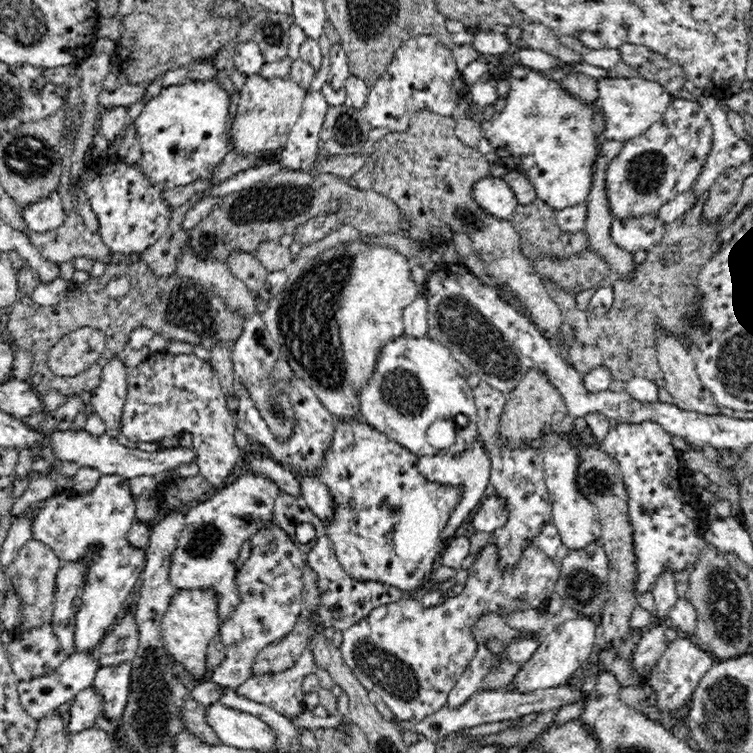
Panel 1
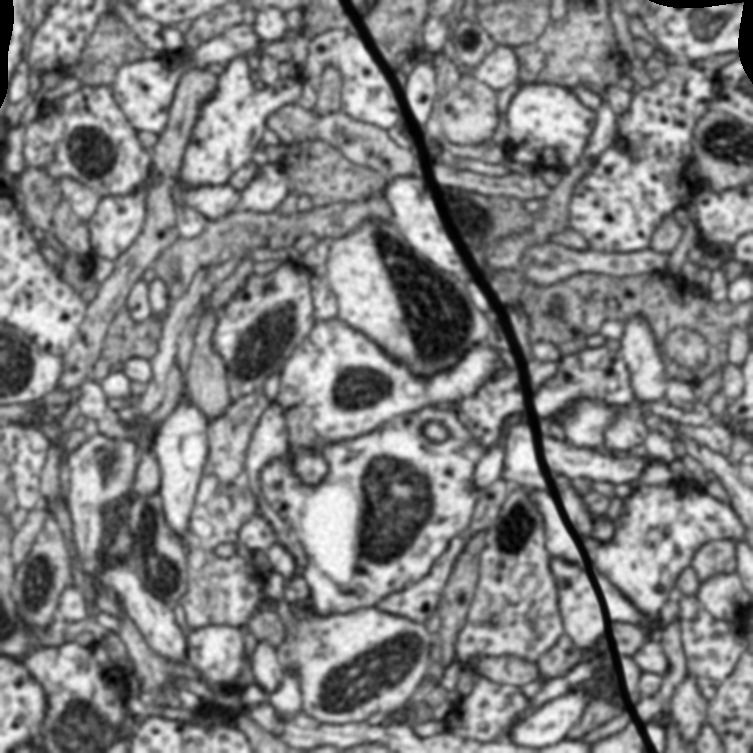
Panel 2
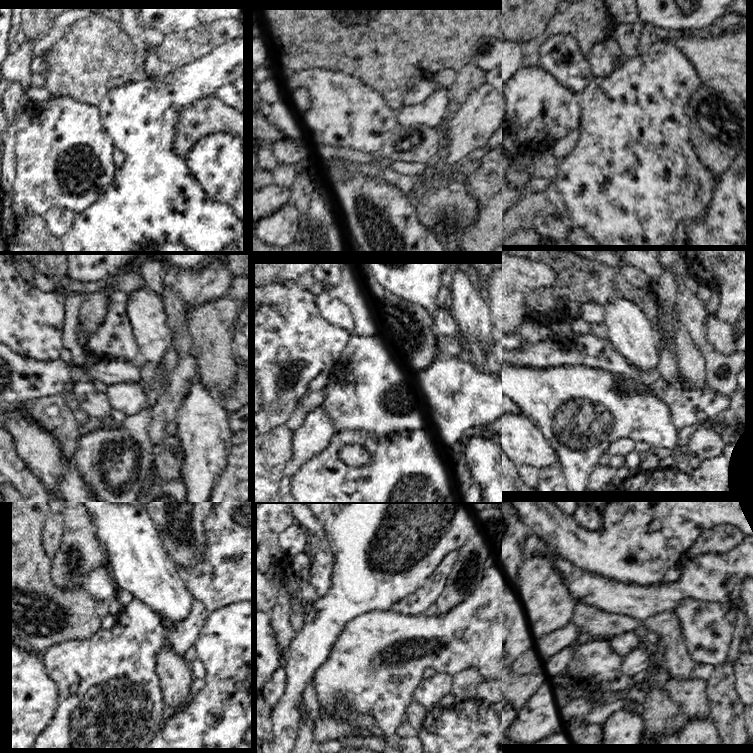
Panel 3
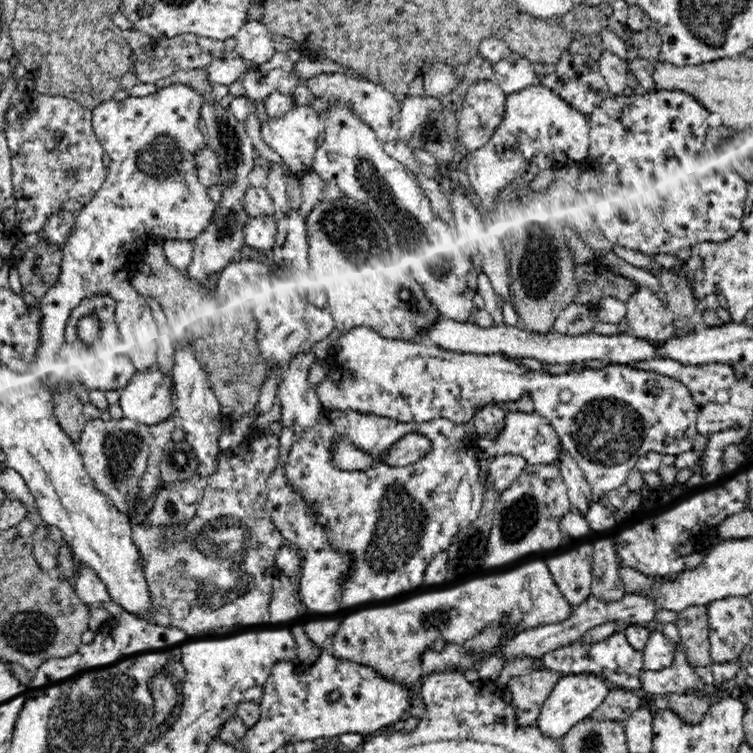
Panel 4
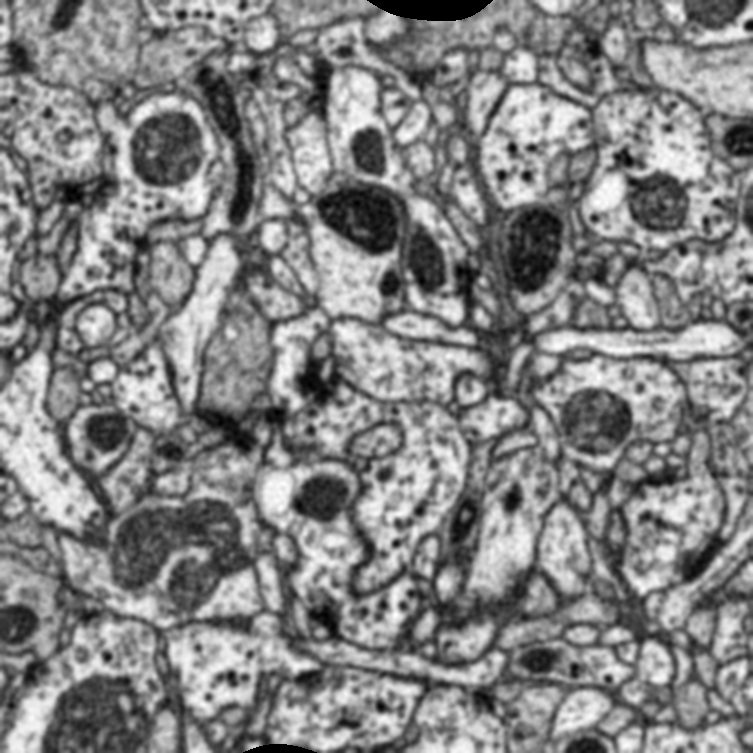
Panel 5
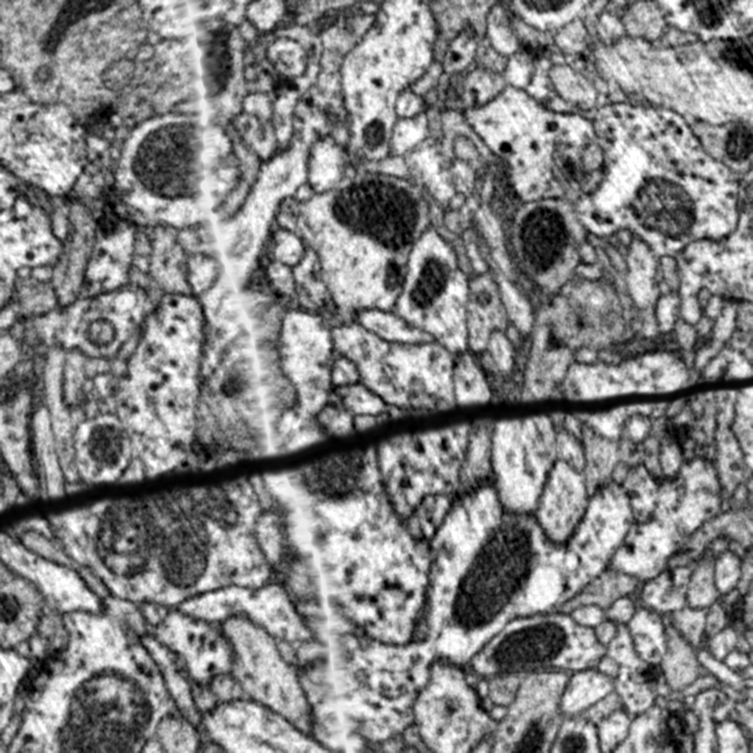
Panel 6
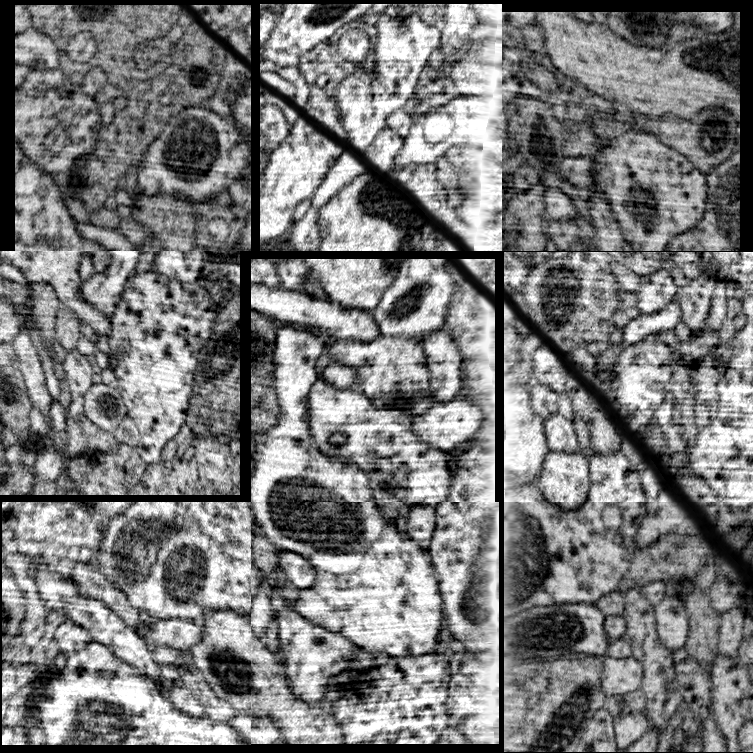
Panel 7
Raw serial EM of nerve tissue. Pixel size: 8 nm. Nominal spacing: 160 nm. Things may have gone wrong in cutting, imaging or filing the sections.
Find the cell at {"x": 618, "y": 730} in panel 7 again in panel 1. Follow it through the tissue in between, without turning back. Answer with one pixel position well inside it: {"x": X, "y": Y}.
{"x": 89, "y": 752}

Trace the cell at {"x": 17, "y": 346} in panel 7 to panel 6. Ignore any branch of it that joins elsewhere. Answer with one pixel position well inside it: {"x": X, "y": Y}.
{"x": 182, "y": 521}

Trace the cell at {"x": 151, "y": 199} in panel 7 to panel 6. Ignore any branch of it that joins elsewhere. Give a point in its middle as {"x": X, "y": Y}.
{"x": 169, "y": 264}

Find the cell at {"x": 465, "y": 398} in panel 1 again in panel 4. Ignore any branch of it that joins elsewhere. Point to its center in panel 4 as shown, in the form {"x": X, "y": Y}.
{"x": 615, "y": 415}

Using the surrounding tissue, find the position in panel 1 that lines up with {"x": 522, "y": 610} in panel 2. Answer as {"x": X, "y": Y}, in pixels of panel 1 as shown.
{"x": 254, "y": 611}

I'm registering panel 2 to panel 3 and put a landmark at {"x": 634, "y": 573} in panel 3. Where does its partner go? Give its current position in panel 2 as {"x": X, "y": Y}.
{"x": 645, "y": 582}

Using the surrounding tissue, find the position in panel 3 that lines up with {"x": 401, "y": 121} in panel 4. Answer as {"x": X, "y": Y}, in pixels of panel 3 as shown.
{"x": 394, "y": 127}

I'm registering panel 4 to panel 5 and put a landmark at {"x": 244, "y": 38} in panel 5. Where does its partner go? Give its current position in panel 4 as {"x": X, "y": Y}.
{"x": 237, "y": 43}

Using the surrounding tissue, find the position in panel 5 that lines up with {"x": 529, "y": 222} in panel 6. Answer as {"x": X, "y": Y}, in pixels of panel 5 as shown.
{"x": 527, "y": 224}

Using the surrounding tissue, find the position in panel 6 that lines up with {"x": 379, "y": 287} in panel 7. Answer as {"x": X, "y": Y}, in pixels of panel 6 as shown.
{"x": 384, "y": 286}

